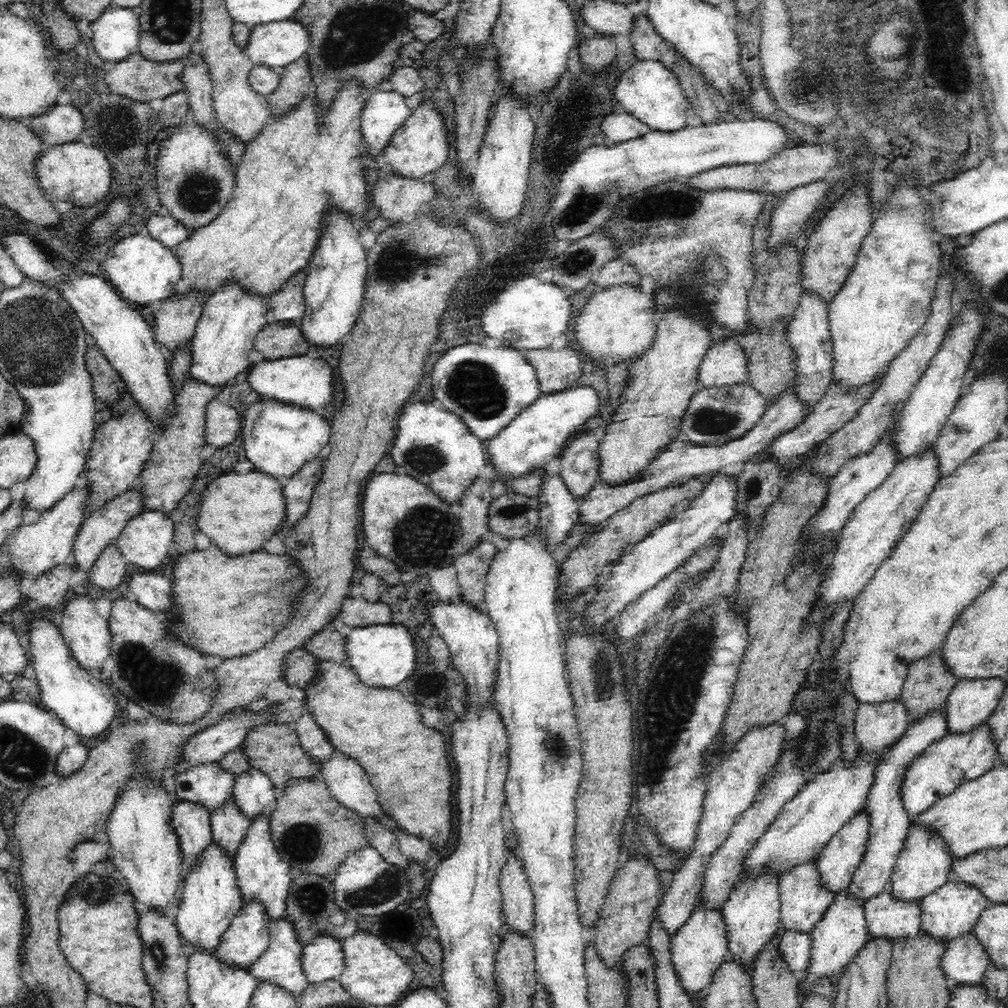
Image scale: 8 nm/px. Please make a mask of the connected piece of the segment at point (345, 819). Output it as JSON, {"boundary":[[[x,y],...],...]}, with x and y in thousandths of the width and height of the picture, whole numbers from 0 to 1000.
{"boundary":[[[294,772],[286,776],[282,789],[275,793],[274,803],[268,808],[268,821],[274,843],[289,858],[291,871],[298,866],[329,869],[347,845],[366,837],[360,813],[327,788],[322,774]]]}

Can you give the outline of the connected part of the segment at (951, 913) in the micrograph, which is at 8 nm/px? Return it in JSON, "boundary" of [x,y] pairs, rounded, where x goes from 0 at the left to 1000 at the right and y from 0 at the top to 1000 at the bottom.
{"boundary":[[[943,870],[933,882],[917,889],[914,894],[914,923],[929,931],[944,933],[952,927],[958,927],[960,923],[965,923],[972,905],[980,897],[980,890],[974,886],[974,881]]]}

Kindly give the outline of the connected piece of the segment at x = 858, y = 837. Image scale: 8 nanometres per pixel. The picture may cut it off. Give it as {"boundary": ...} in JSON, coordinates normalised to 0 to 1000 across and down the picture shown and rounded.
{"boundary":[[[861,802],[848,810],[823,831],[811,853],[813,872],[825,886],[841,882],[857,851],[863,826]]]}

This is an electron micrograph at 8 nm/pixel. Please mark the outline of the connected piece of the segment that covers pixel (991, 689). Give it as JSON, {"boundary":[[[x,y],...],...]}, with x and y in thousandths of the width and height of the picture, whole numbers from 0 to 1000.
{"boundary":[[[996,672],[954,673],[942,685],[938,696],[940,726],[964,724],[983,710],[998,677]]]}

